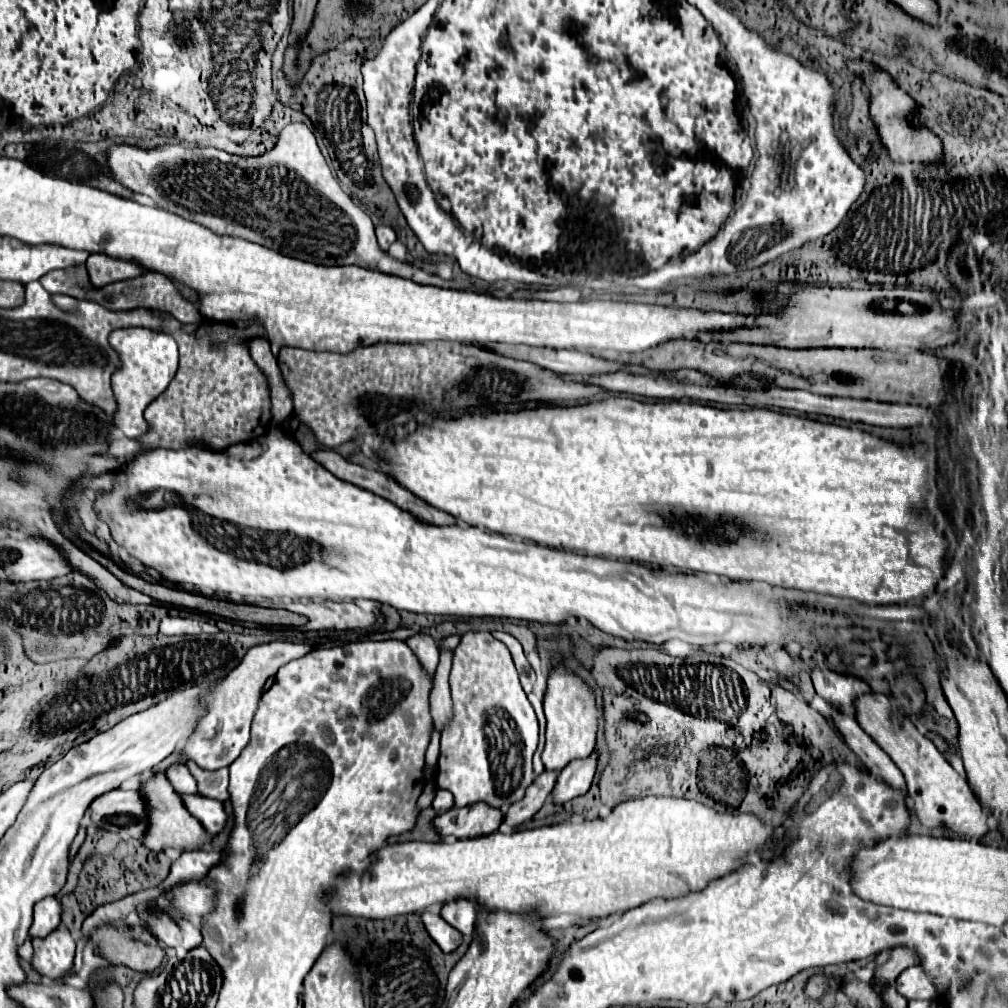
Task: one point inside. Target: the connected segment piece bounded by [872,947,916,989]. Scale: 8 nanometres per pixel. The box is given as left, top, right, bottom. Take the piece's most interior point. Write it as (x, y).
(887, 965)

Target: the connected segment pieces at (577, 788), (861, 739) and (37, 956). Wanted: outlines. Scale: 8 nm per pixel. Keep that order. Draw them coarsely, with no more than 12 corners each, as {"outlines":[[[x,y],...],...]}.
{"outlines":[[[598,749],[570,761],[558,775],[554,803],[584,795],[592,785]],[[838,709],[832,723],[862,763],[892,787],[906,789],[894,761]],[[64,925],[32,939],[30,965],[60,981],[72,973],[76,943]]]}

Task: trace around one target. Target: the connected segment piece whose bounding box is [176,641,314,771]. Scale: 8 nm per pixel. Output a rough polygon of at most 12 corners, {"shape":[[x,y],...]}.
{"shape":[[272,641],[204,695],[176,761],[230,767],[248,745],[264,683],[314,643]]}

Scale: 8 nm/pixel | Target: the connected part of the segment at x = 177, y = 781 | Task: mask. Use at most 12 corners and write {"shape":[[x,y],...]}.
{"shape":[[184,763],[170,765],[166,777],[176,793],[196,793],[196,779]]}

